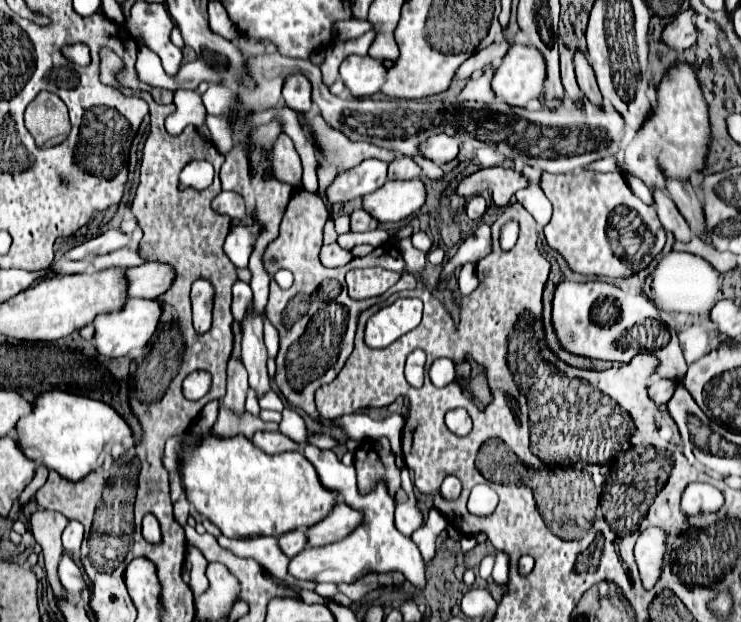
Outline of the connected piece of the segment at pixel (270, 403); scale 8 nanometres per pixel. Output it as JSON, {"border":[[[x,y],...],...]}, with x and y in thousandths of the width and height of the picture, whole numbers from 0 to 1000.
{"border":[[[367,627],[360,630],[360,633],[350,643],[350,653],[352,658],[363,658],[374,662],[381,662],[383,658],[379,640]]]}

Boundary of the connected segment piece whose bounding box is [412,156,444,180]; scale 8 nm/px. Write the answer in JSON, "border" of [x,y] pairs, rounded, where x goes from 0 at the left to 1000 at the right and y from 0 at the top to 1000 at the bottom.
{"border":[[[559,251],[556,254],[560,257],[560,260],[563,260],[563,264],[565,264],[565,267],[568,267],[570,278],[579,288],[590,289],[599,281],[598,273],[583,259],[571,256],[565,251]]]}

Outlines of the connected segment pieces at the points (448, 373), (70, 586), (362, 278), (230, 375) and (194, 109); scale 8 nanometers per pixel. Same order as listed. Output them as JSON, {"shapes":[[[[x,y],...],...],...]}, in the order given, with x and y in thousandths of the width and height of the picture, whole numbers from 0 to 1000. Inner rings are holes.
{"shapes":[[[[592,576],[579,592],[582,614],[587,621],[603,621],[614,611],[614,588],[606,576]]],[[[85,891],[82,904],[80,904],[80,932],[82,932],[85,945],[99,958],[104,958],[120,945],[115,923],[104,913],[104,907],[90,891]]],[[[493,431],[493,434],[471,434],[468,460],[476,479],[498,479],[511,476],[538,450],[538,439],[517,434],[517,431]]],[[[312,572],[309,592],[306,592],[306,633],[301,637],[301,653],[306,659],[314,659],[317,666],[331,666],[331,640],[333,640],[333,595],[331,588]]],[[[236,145],[236,180],[225,186],[223,203],[228,215],[239,215],[247,212],[250,203],[277,203],[277,186],[277,170],[263,145]]]]}

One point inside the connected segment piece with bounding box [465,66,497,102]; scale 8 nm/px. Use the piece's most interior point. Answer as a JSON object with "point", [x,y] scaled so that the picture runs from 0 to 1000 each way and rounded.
{"point":[649,145]}

